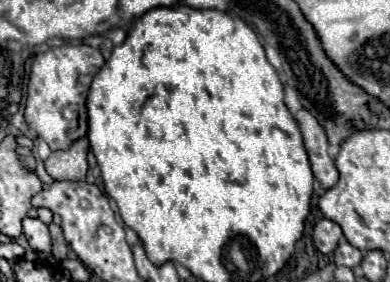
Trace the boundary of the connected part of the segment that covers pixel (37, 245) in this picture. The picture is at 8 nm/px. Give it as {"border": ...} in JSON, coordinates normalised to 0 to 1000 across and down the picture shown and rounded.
{"border":[[[64,773],[59,780],[59,823],[69,837],[74,872],[95,894],[105,929],[141,936],[141,943],[151,936],[151,922],[141,922],[136,901],[131,901],[131,837],[126,837],[126,816],[121,816],[121,801],[100,773]]]}

